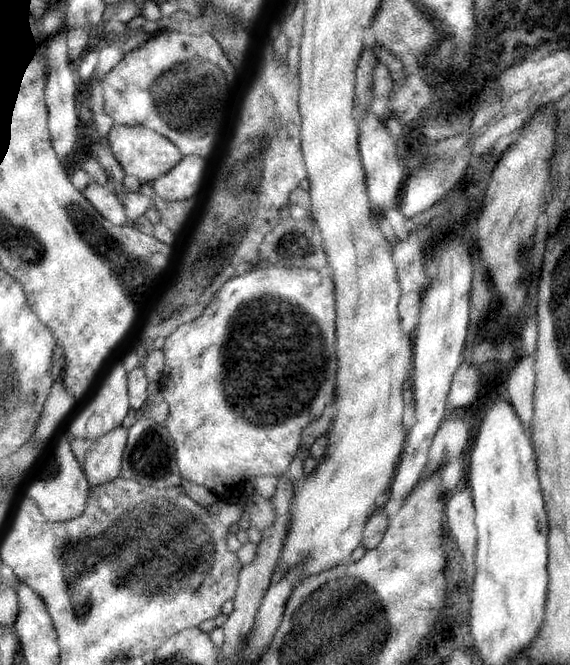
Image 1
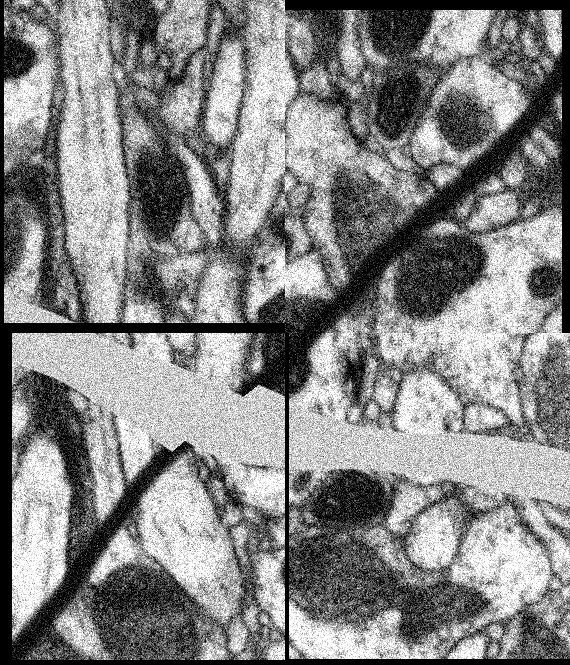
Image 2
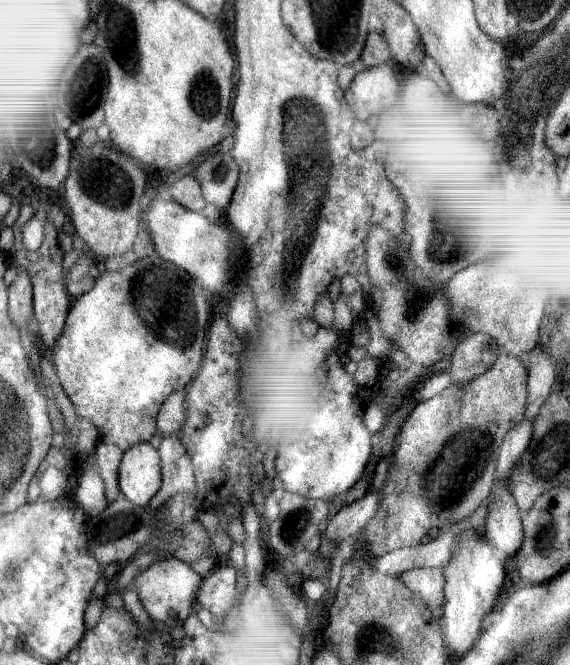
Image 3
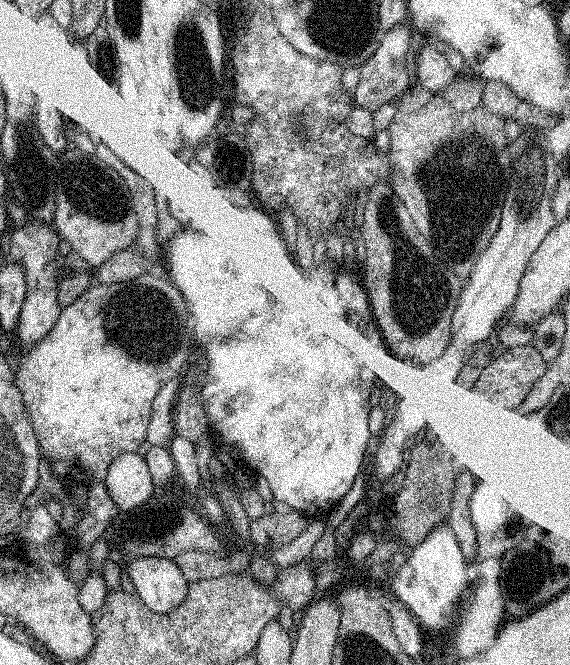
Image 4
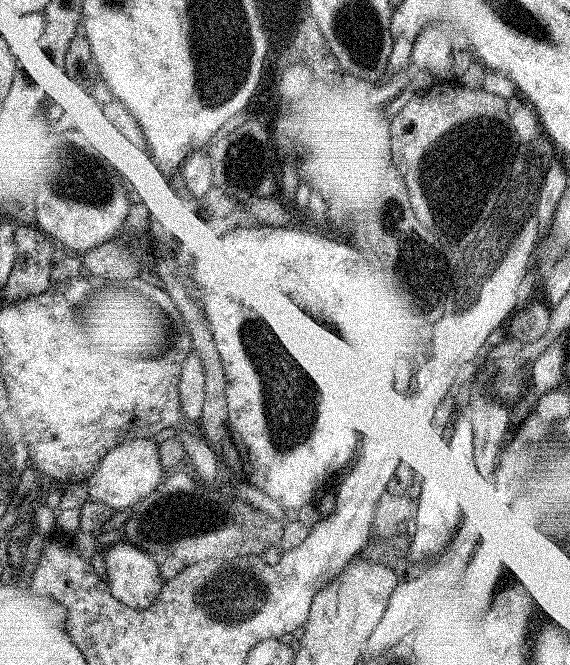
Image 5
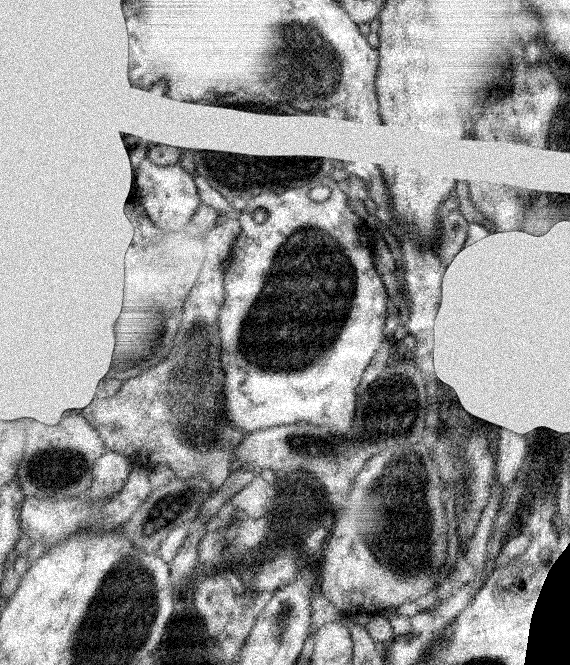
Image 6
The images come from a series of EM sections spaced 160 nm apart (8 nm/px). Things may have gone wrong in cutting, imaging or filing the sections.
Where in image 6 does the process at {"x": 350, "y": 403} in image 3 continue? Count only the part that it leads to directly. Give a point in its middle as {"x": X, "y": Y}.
{"x": 306, "y": 313}

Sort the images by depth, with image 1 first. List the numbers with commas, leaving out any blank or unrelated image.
1, 2, 6, 5, 4, 3

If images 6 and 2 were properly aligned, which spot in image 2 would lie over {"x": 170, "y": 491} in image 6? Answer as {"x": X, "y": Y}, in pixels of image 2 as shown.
{"x": 381, "y": 156}

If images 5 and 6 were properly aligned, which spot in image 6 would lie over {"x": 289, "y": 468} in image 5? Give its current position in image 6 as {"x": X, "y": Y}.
{"x": 324, "y": 220}

